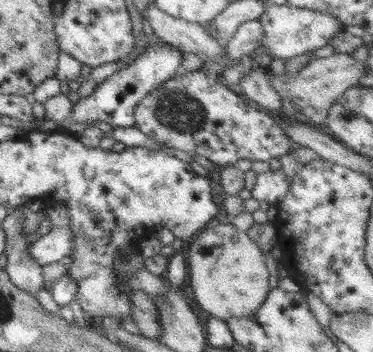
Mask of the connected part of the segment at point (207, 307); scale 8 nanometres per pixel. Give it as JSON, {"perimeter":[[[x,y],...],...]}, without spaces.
{"perimeter":[[[213,222],[204,227],[185,245],[184,253],[187,267],[190,267],[190,283],[194,299],[211,317],[216,317],[219,320],[226,320],[229,317],[246,317],[255,313],[266,300],[266,295],[271,288],[268,284],[268,268],[264,263],[265,255],[259,245],[250,239],[247,232],[234,227],[231,223]]]}

